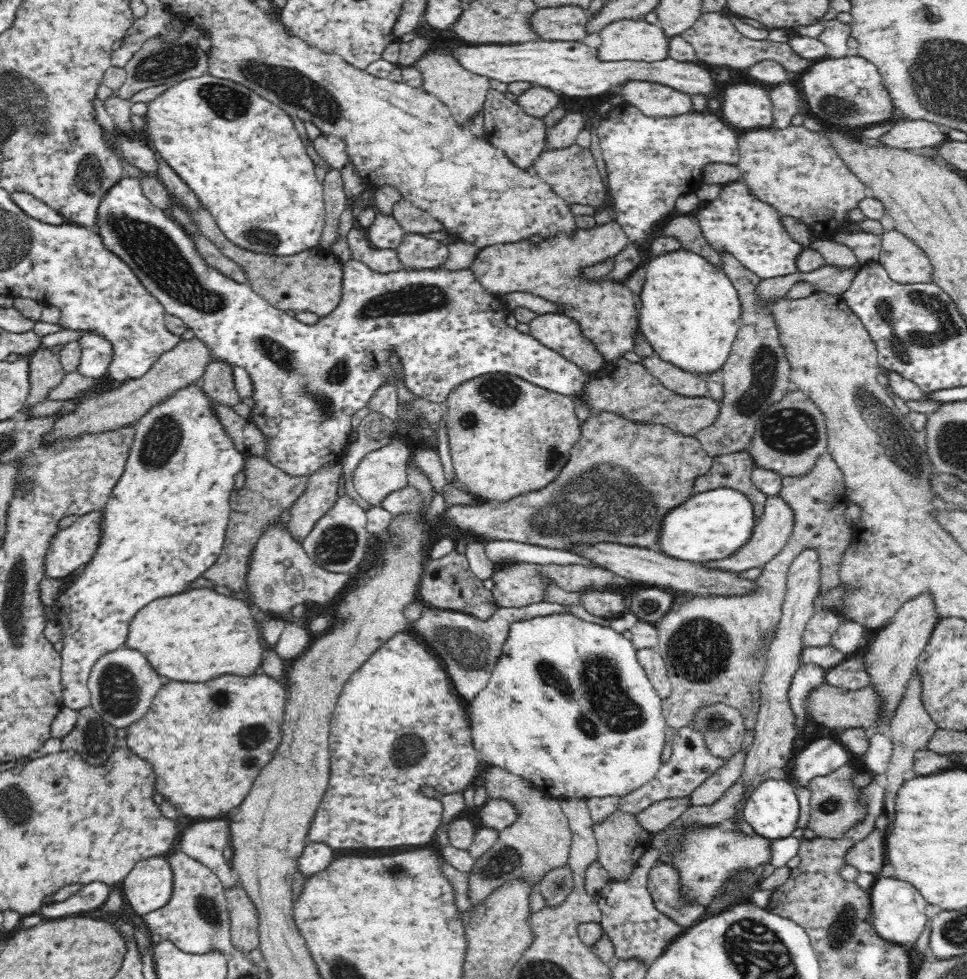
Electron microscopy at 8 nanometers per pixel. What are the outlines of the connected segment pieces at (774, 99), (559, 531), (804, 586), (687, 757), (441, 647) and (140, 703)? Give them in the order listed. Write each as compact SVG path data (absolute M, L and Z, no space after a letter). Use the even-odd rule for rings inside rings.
M792 78L774 85L769 92L770 101L773 104L773 127L780 130L790 126L792 116L801 112L802 96L800 90L794 85Z
M595 410L594 415L590 415L585 422L581 424L581 440L574 446L574 454L570 454L570 462L566 462L566 466L562 468L560 476L548 484L548 488L544 490L536 490L530 494L522 494L513 500L502 503L489 503L481 501L478 506L448 506L446 512L443 513L445 520L457 526L459 530L464 532L472 532L477 538L478 536L487 536L493 540L512 540L514 542L533 544L538 546L545 546L546 548L558 548L564 550L570 544L578 544L578 542L585 542L586 544L596 544L596 542L619 542L628 546L642 546L644 548L655 549L656 538L658 538L658 530L660 530L660 520L664 514L668 513L676 506L687 502L687 499L694 495L692 489L692 482L700 476L709 472L712 467L713 458L709 457L700 445L695 435L686 436L664 425L654 423L632 423L622 415L606 411Z
M814 549L803 550L792 562L787 573L785 594L781 606L781 617L769 644L767 663L759 686L759 712L755 724L754 740L744 757L743 773L740 779L747 784L745 796L752 794L752 790L768 779L768 772L774 768L784 768L792 758L793 746L798 730L795 725L794 709L790 704L789 688L795 672L802 664L801 652L803 632L807 622L814 616L815 598L820 592L821 565L818 553Z
M684 726L673 736L672 754L666 762L660 765L658 772L653 779L650 779L644 786L638 787L638 790L619 798L616 804L616 811L628 814L638 814L650 804L666 798L682 798L690 796L692 790L696 790L706 778L712 776L714 770L724 766L726 759L718 759L710 755L710 751L704 745L702 734L689 726Z
M542 601L524 608L499 608L492 617L483 621L469 614L436 609L426 604L422 616L410 624L410 629L415 631L424 642L427 642L427 645L442 660L455 691L462 700L467 702L473 699L483 688L486 688L495 662L498 662L504 643L507 641L509 626L537 616L553 614L574 615L564 605Z
M124 646L98 659L97 664L92 667L87 685L91 692L93 710L118 729L132 725L148 712L162 684L166 682L162 682L158 672L150 666L150 662L146 662L146 656Z

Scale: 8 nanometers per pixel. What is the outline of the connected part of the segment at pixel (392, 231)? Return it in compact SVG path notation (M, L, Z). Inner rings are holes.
M368 183L365 190L369 192L367 205L372 207L376 213L374 222L371 224L369 229L366 230L368 240L374 248L395 249L398 244L402 242L404 236L406 236L405 231L400 227L399 222L394 218L394 216L382 214L379 211L379 208L375 206L373 196L376 193L377 188Z

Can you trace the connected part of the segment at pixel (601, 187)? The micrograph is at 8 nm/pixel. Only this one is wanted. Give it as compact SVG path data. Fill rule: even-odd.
M573 144L562 150L547 149L534 161L532 167L536 175L566 202L591 206L595 210L608 206L606 186L589 148Z

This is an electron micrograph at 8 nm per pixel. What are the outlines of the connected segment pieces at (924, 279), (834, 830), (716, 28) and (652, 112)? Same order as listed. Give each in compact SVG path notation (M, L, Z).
M895 229L881 238L879 263L898 284L932 283L932 265L922 247Z
M850 764L838 767L834 772L817 776L809 782L811 799L809 802L809 819L807 828L814 830L818 837L826 839L842 838L850 828L856 826L864 816L866 809L860 803L860 791L848 783L848 778L855 774L856 768Z
M712 12L710 14L701 14L694 26L681 34L684 41L688 42L691 47L694 47L698 61L700 60L714 66L746 69L757 62L772 60L780 63L780 65L786 69L786 72L791 75L804 72L814 63L796 54L789 43L774 42L769 39L752 40L744 37L734 28L729 17L729 13Z
M628 80L624 84L619 84L620 95L622 97L622 104L628 104L639 108L646 116L658 117L658 116L678 116L678 114L692 113L692 100L688 94L683 94L678 90L663 86L655 82L644 82L640 80Z

